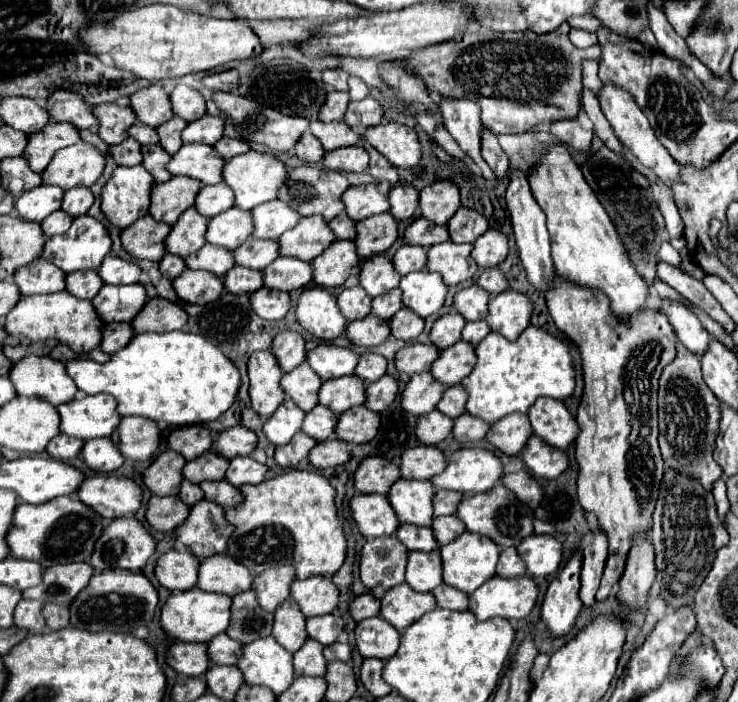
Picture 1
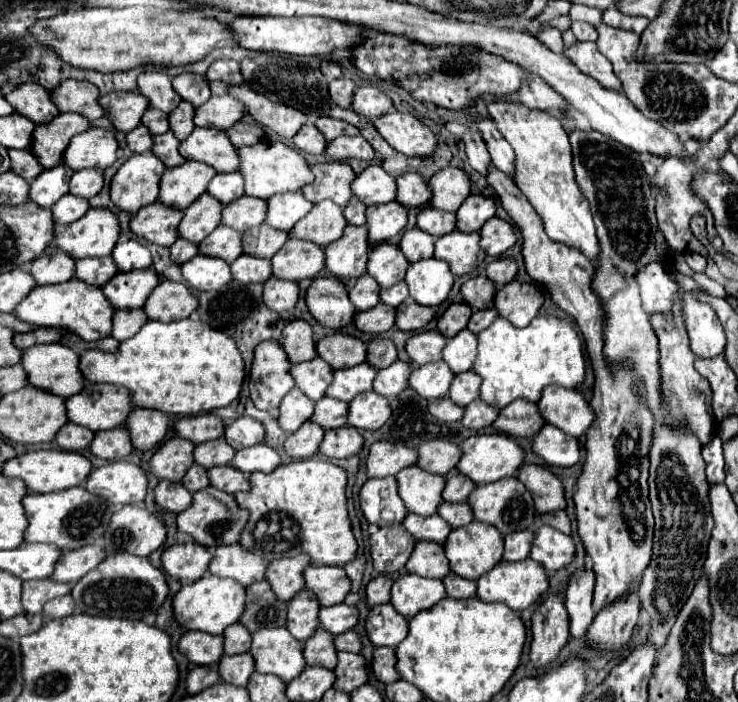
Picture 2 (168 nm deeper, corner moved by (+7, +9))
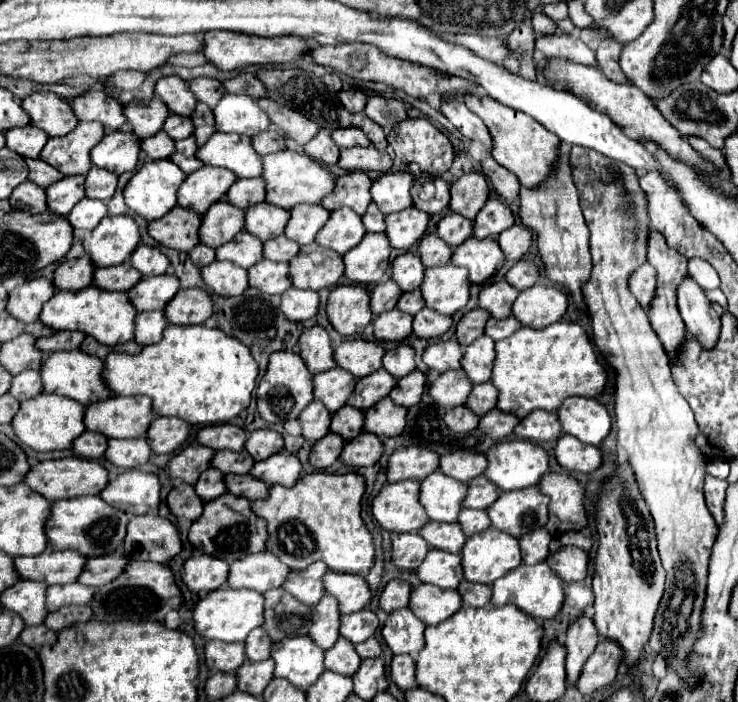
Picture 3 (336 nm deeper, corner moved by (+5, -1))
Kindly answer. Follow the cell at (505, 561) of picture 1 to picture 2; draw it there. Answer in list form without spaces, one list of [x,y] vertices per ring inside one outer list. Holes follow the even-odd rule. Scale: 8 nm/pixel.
[[[531,530],[513,532],[505,536],[505,548],[503,548],[503,560],[525,560],[531,550],[533,534]]]

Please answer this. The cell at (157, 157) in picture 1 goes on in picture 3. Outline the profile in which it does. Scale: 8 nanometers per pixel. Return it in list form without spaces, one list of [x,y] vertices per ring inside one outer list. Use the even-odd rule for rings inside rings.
[[[189,136],[189,138],[181,140],[181,142],[177,142],[177,150],[171,154],[171,160],[173,160],[185,174],[191,174],[191,172],[195,172],[197,168],[203,166],[203,162],[197,160],[195,152],[197,152],[195,138]]]

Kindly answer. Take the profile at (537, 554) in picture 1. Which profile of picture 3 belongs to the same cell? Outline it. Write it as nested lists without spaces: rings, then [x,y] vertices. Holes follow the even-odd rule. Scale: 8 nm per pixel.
[[[575,546],[561,548],[549,560],[549,566],[561,576],[563,582],[581,582],[589,572],[589,554]]]

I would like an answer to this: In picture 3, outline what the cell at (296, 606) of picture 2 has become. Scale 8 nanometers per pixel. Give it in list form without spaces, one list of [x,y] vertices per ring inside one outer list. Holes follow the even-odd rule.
[[[325,594],[315,606],[313,626],[309,632],[315,644],[319,644],[323,650],[329,650],[339,638],[339,616],[339,602],[335,602],[331,594]]]

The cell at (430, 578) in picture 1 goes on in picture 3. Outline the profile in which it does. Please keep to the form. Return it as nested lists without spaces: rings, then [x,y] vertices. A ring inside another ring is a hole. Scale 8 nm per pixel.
[[[431,548],[425,560],[421,562],[417,576],[421,582],[435,584],[439,588],[457,588],[463,580],[461,554],[451,554],[445,550]]]

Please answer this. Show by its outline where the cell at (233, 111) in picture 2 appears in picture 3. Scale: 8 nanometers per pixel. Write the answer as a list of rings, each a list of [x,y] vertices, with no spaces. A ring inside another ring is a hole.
[[[227,94],[215,106],[215,122],[219,132],[237,132],[255,136],[269,128],[271,120],[259,108],[257,100],[247,94]]]

